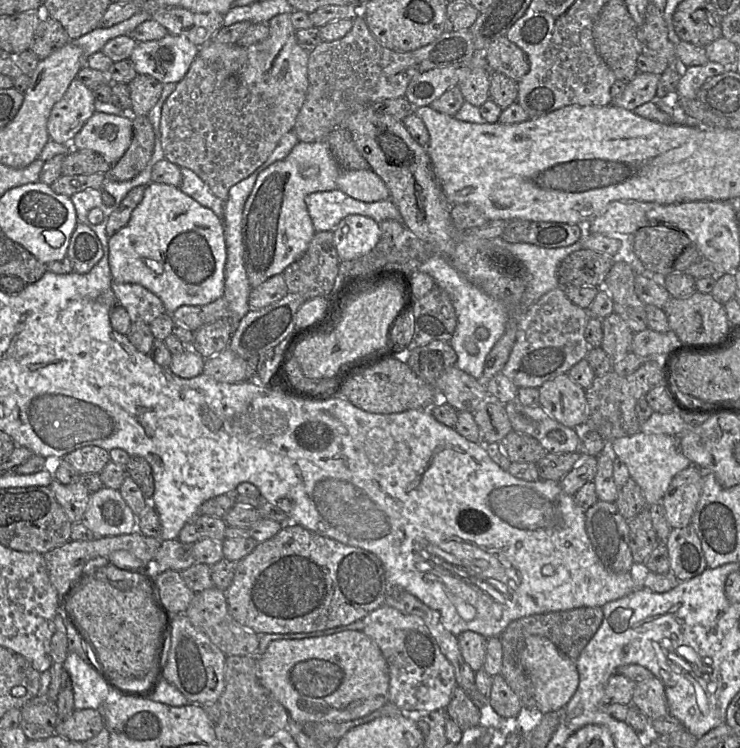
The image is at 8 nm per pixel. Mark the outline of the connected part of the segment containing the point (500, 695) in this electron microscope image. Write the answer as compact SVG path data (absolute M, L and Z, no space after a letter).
M502 674L492 676L490 707L502 718L513 721L520 714L523 705L506 682Z

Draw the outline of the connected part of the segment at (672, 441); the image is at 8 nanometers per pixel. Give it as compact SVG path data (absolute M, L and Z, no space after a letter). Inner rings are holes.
M640 430L631 436L620 437L610 442L609 450L628 467L630 477L643 492L647 508L662 503L674 476L691 465L679 448L678 438L667 434L644 433Z

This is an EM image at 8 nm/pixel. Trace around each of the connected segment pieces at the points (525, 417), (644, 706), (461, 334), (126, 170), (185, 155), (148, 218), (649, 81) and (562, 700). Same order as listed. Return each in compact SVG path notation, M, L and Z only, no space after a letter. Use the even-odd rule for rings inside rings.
M514 400L504 405L512 430L537 439L546 452L579 451L579 437L573 428L551 417L541 406L526 406Z
M657 677L636 683L632 703L652 720L669 715L665 688Z
M431 255L418 266L418 271L430 275L436 286L448 293L457 317L457 326L449 341L457 354L455 366L475 379L479 379L483 374L484 363L488 353L505 332L508 322L508 308L469 281L441 255ZM479 327L486 328L489 332L489 336L485 340L479 340L475 336L475 331ZM467 338L472 339L476 343L478 348L476 354L470 354L464 348L464 342Z
M133 116L132 142L122 158L112 165L107 177L119 182L135 178L152 157L155 146L153 126L147 116Z
M291 13L278 14L268 22L269 36L258 43L247 47L247 61L238 73L226 70L214 70L200 56L192 62L185 77L177 83L175 90L167 97L162 106L160 131L162 149L165 159L194 171L209 187L212 193L225 202L228 198L229 189L250 176L260 167L274 151L281 137L294 128L298 113L305 101L308 90L308 56L309 52L301 48L295 37L295 29L291 22Z
M150 182L145 189L144 197L140 204L133 210L128 223L109 238L109 265L112 279L118 283L139 284L156 296L164 304L165 313L173 314L179 307L184 305L202 307L224 296L225 290L225 265L227 260L226 243L224 238L223 220L211 209L200 205L192 197L181 191L179 187Z
M639 72L631 81L627 82L625 90L612 98L612 104L627 110L649 102L656 96L660 75Z
M530 635L521 644L519 662L533 685L540 715L560 710L567 705L579 684L579 673L573 659L546 637Z

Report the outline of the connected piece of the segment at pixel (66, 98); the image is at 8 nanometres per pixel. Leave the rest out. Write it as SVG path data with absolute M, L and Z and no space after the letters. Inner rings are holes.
M75 78L51 110L47 122L50 139L59 144L70 144L96 112L95 101L93 91Z

